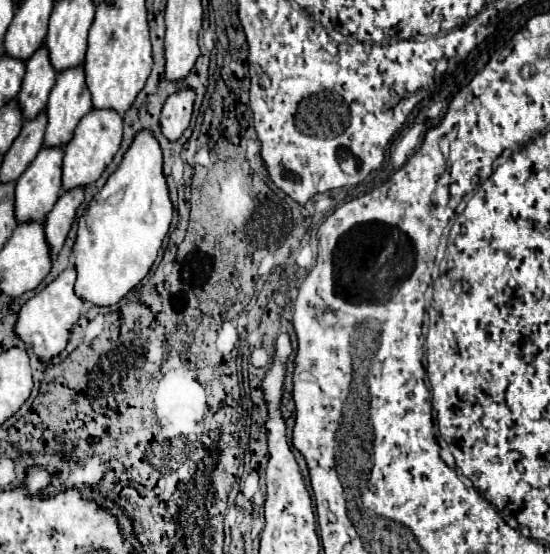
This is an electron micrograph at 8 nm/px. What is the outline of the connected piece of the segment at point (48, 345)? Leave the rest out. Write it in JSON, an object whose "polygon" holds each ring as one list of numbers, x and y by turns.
{"polygon":[[70,265,46,289,42,289,32,299,28,299,20,309,16,333,26,345,30,345,34,349,34,353,42,361,50,361,52,357,56,357,66,347,70,329,80,317,84,301,80,301,80,297,76,297,74,281,76,281,76,269]]}

